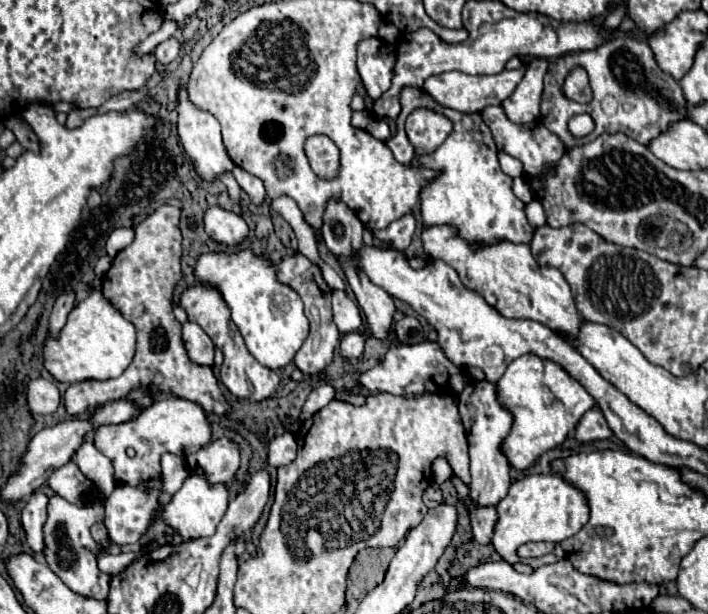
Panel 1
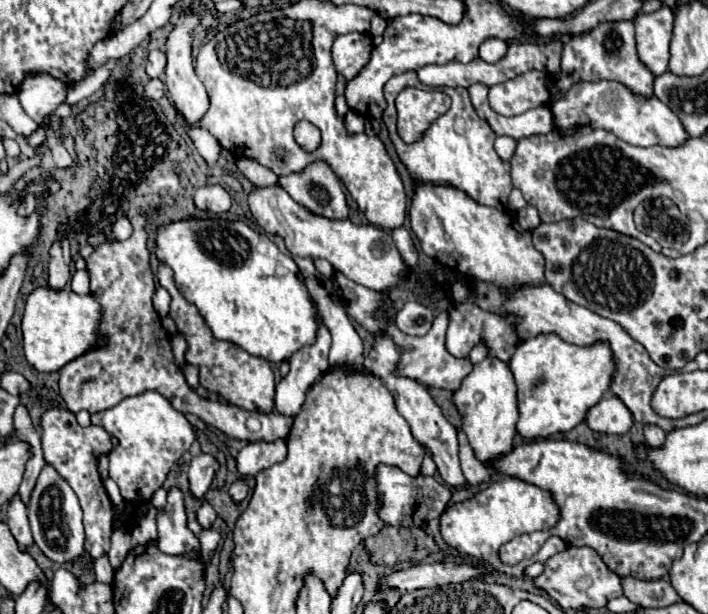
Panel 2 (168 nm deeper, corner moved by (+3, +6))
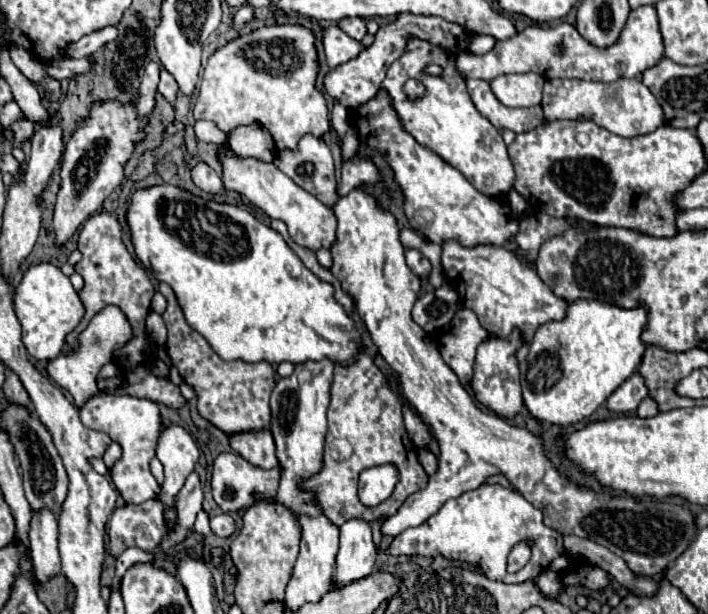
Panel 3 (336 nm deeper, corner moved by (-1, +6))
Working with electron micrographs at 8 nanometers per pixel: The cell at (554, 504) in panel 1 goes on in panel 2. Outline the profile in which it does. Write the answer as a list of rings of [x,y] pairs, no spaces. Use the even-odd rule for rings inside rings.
[[[502,477],[500,481],[478,491],[472,499],[466,499],[462,503],[454,503],[450,509],[446,509],[440,515],[440,533],[450,549],[456,549],[458,553],[466,553],[466,555],[476,557],[476,559],[482,559],[492,569],[506,573],[510,577],[526,577],[524,569],[528,565],[532,565],[536,561],[544,563],[548,557],[552,557],[564,549],[544,549],[544,545],[542,545],[538,555],[534,555],[532,559],[522,561],[520,565],[514,565],[514,567],[504,565],[500,561],[498,549],[504,543],[508,543],[510,539],[514,539],[516,535],[524,535],[524,533],[532,533],[532,531],[540,531],[540,529],[550,529],[552,525],[556,525],[556,521],[558,521],[558,507],[548,491],[544,491],[536,485],[524,483],[520,479],[514,479],[514,477]]]

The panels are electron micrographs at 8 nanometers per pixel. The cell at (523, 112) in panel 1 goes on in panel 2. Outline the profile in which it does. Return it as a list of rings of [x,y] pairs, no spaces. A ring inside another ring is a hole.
[[[528,71],[512,81],[490,87],[490,107],[500,115],[520,115],[545,105],[550,100],[547,75],[542,71]]]

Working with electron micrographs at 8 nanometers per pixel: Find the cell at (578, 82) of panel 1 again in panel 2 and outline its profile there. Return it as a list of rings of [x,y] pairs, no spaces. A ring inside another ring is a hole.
[[[578,81],[572,87],[550,103],[550,113],[558,129],[570,129],[576,125],[590,125],[594,129],[606,129],[620,137],[622,141],[638,147],[678,147],[688,139],[680,119],[672,109],[668,109],[656,97],[634,95],[626,85],[618,81]]]

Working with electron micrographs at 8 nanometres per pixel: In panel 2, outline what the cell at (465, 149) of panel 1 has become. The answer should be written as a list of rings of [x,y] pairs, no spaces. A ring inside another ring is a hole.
[[[404,71],[396,77],[392,77],[386,85],[384,85],[384,97],[388,107],[384,109],[384,123],[388,127],[390,139],[398,151],[400,161],[408,167],[410,175],[414,179],[426,181],[426,183],[436,183],[436,185],[454,185],[460,191],[468,193],[474,201],[488,205],[488,207],[496,207],[500,211],[508,211],[508,195],[512,191],[512,179],[510,179],[510,163],[500,159],[498,153],[494,151],[494,139],[496,135],[492,133],[490,125],[486,121],[482,121],[468,97],[468,91],[464,87],[445,88],[445,92],[452,97],[452,105],[450,109],[440,115],[422,135],[422,139],[414,141],[414,143],[404,143],[396,131],[396,107],[394,107],[394,99],[396,95],[404,89],[404,87],[418,87],[422,90],[431,90],[431,87],[422,85],[416,77],[416,71]]]

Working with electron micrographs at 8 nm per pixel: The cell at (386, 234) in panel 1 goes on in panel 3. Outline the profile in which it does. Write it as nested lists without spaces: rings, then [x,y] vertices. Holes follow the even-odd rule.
[[[406,249],[406,263],[418,277],[426,277],[430,273],[430,261],[418,249]]]

